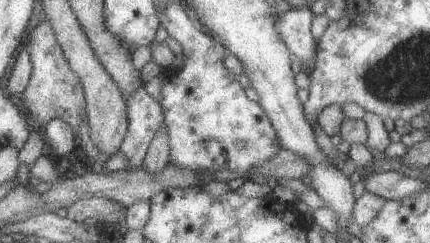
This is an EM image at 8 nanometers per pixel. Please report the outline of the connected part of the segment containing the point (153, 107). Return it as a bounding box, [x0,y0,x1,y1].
[122,86,166,168]

